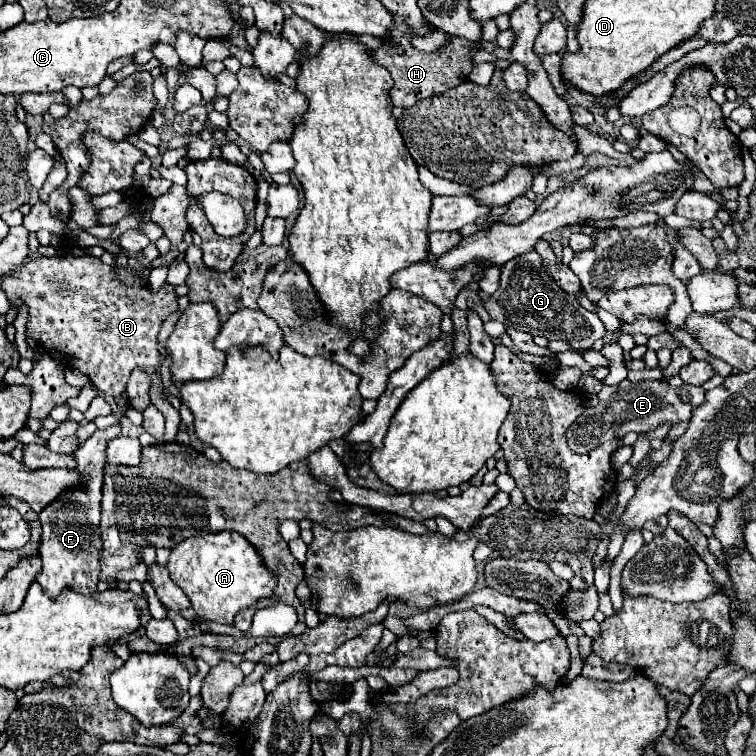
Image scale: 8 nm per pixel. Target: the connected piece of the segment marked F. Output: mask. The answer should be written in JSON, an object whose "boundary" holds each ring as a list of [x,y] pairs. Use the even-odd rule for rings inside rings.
{"boundary":[[[118,426],[106,430],[96,430],[80,448],[74,452],[76,470],[84,476],[86,484],[76,486],[74,490],[62,492],[58,500],[50,502],[38,516],[42,522],[42,540],[40,540],[40,560],[42,570],[38,582],[48,596],[58,596],[64,586],[70,586],[78,592],[92,594],[100,582],[100,558],[102,558],[102,538],[100,538],[100,500],[102,500],[102,472],[106,464],[106,444],[120,436]]]}

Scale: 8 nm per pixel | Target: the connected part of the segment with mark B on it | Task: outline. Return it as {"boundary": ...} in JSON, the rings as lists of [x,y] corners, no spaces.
{"boundary":[[[36,256],[16,272],[4,276],[2,290],[12,304],[18,304],[18,298],[28,304],[30,320],[26,336],[62,366],[86,374],[100,392],[118,398],[124,394],[132,370],[144,370],[152,378],[150,400],[166,418],[162,442],[176,442],[180,414],[164,396],[162,378],[156,376],[160,366],[156,336],[162,322],[178,310],[178,296],[172,284],[152,290],[142,276],[144,270],[148,266],[132,256],[128,258],[128,266],[106,266],[94,256]]]}

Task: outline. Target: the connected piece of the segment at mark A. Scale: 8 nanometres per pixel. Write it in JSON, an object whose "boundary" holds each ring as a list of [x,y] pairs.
{"boundary":[[[230,530],[182,540],[182,544],[178,544],[170,554],[168,572],[170,572],[170,578],[190,598],[196,614],[218,624],[232,624],[234,616],[240,610],[256,606],[256,602],[262,598],[270,598],[274,594],[274,588],[278,586],[278,574],[274,574],[270,568],[264,566],[264,558],[260,556],[260,552],[242,534],[230,532]]]}

